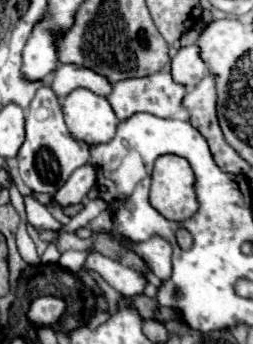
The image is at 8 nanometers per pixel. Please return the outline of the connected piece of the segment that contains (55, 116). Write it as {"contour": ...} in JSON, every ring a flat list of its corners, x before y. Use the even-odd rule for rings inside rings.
{"contour":[[40,87,36,91,24,115,26,115,26,141,18,153,20,177,34,193,54,195,78,167,90,161,90,147,84,141,78,141,70,135,62,119,60,101,50,87]]}

